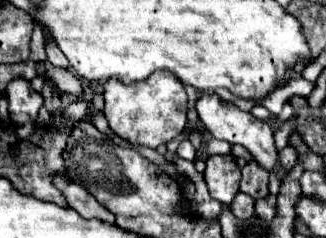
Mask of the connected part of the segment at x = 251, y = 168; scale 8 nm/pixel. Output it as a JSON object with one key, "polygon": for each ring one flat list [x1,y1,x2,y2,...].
{"polygon":[[254,160,242,168,240,192,252,196,254,200,268,196,268,172,260,168]]}

